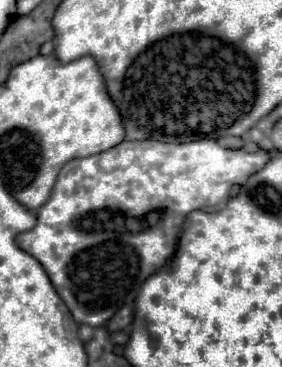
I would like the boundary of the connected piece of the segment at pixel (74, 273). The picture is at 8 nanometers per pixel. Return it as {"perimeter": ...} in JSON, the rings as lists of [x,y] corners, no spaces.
{"perimeter":[[[150,139],[122,141],[104,153],[68,161],[58,173],[50,199],[36,211],[36,227],[20,233],[16,243],[20,249],[40,261],[56,293],[74,315],[76,323],[102,327],[118,309],[134,299],[144,279],[156,273],[172,257],[176,247],[174,239],[184,217],[196,209],[224,209],[224,201],[228,201],[232,185],[244,185],[246,179],[262,169],[266,161],[266,151],[232,151],[220,147],[214,139],[200,139],[190,143],[160,143]]]}

